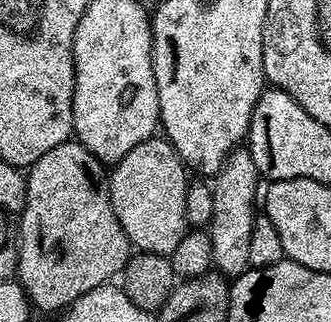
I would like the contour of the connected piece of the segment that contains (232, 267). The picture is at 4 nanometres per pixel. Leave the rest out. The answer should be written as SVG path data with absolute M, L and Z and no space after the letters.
M245 148L234 149L225 160L223 168L220 169L213 180L212 217L207 225L207 231L212 242L214 269L229 278L236 278L248 269L250 260L248 257L248 244L251 243L251 230L253 229L254 218L257 214L254 204L255 196L257 194L258 197L259 194L259 188L257 192L257 180L259 181L257 167L248 149Z

